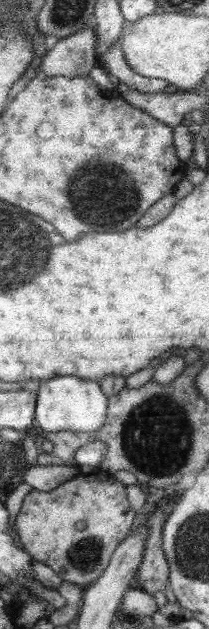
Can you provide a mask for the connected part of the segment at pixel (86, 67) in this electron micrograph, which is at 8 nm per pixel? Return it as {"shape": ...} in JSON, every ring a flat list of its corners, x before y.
{"shape":[[87,26,58,40,42,59,40,76,89,76,98,56,95,30]]}

